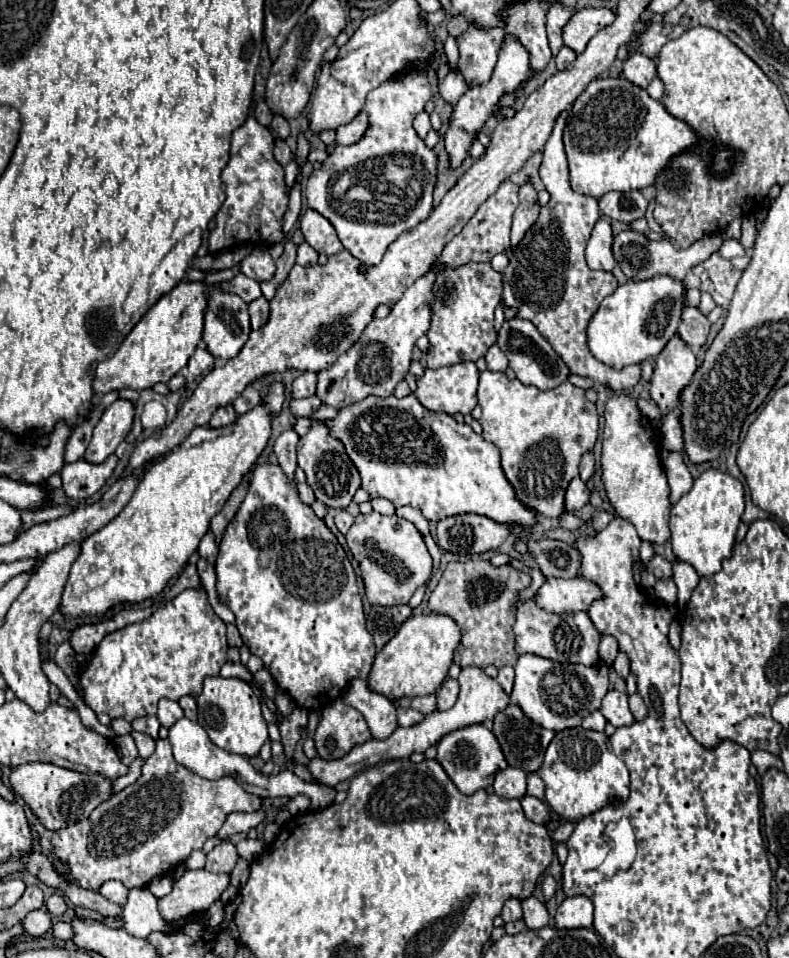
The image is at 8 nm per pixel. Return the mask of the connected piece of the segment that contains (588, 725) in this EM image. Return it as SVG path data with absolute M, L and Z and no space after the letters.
M594 711L594 713L590 713L588 717L584 717L584 719L582 719L582 727L584 727L584 729L604 731L604 725L606 725L606 719L604 719L602 711Z

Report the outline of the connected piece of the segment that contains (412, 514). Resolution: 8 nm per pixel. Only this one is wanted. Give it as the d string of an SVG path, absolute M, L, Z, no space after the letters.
M398 507L396 515L412 521L422 535L428 535L428 521L422 517L422 513L418 509L414 509L414 507Z

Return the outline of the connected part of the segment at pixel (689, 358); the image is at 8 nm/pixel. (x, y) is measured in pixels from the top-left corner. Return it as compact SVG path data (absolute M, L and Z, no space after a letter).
M674 335L664 351L656 357L654 375L650 381L650 397L662 409L662 417L678 409L678 397L682 389L690 385L696 373L696 357L690 347Z

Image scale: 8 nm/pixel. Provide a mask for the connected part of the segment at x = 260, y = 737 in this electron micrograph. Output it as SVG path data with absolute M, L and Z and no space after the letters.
M208 677L204 681L202 693L198 695L198 725L206 729L208 737L220 749L244 757L256 757L260 747L268 741L266 721L260 711L260 697L252 689L252 685L242 679Z

